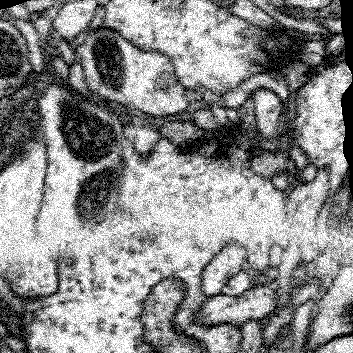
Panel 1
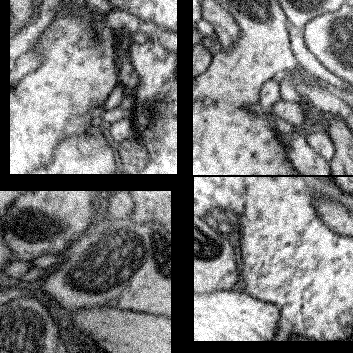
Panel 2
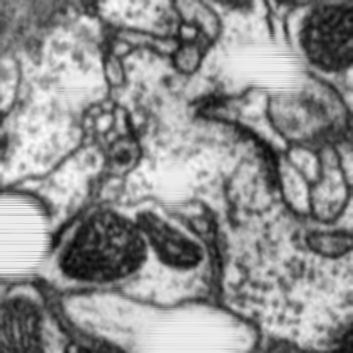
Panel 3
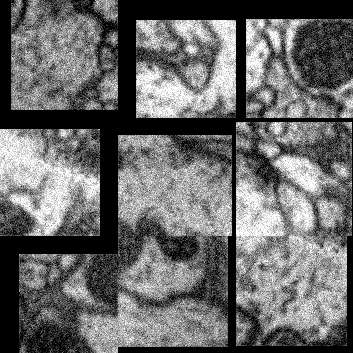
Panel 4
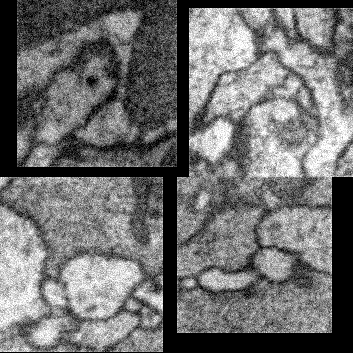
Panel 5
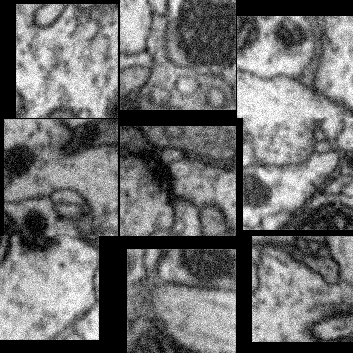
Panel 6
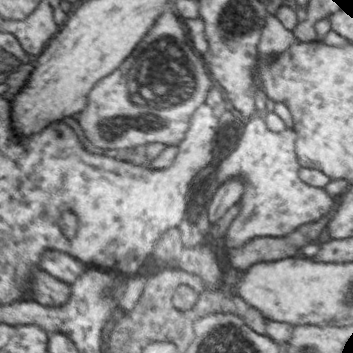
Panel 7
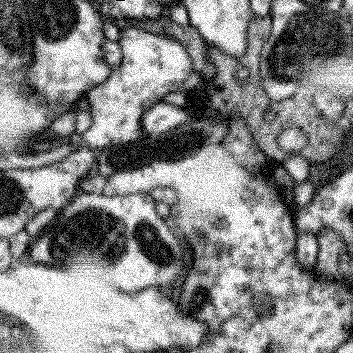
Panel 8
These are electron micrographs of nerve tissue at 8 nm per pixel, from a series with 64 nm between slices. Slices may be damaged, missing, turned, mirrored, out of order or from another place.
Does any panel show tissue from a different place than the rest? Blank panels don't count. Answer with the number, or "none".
5

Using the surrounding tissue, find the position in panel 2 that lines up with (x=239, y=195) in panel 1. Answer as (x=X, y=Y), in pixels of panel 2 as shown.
(x=212, y=108)

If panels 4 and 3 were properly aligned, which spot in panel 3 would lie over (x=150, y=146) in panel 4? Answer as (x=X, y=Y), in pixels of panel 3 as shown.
(x=167, y=138)

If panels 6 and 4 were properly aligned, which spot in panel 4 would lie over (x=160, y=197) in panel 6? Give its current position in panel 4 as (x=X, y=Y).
(x=269, y=202)

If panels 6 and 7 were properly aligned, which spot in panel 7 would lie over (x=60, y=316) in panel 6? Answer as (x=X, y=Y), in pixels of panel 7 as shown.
(x=303, y=131)

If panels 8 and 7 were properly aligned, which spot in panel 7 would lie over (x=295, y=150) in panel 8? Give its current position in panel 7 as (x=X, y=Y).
(x=137, y=303)

